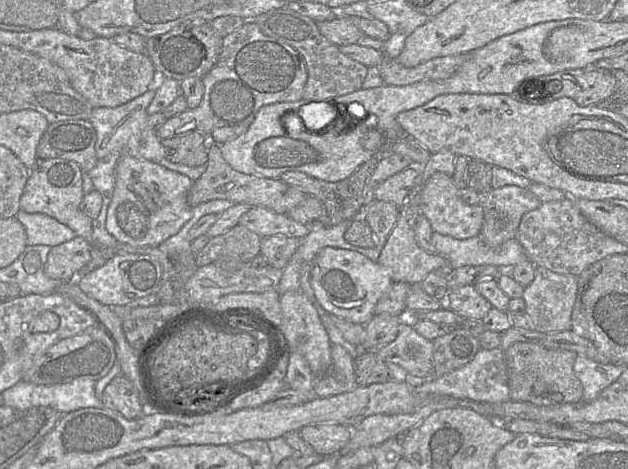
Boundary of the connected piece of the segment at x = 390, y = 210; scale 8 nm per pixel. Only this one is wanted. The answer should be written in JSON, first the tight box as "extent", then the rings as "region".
{"extent":[361,200,399,247],"region":[[[374,200],[365,207],[361,218],[371,228],[375,244],[383,247],[394,228],[399,215],[399,208],[390,202]]]}

